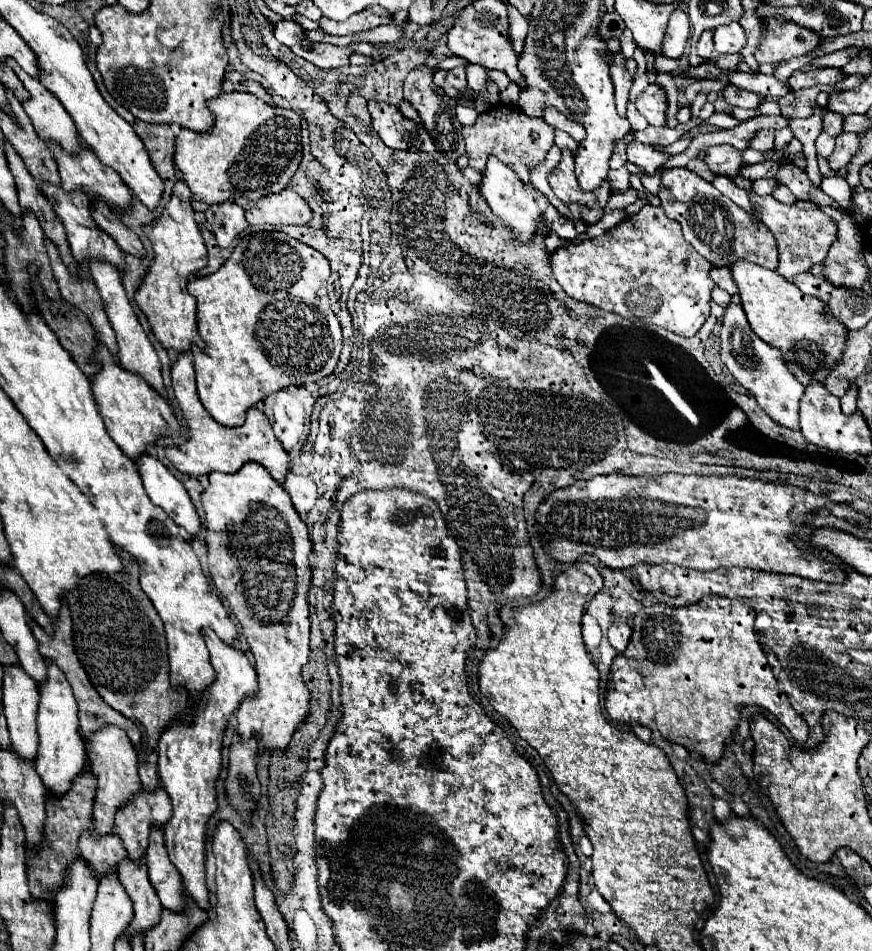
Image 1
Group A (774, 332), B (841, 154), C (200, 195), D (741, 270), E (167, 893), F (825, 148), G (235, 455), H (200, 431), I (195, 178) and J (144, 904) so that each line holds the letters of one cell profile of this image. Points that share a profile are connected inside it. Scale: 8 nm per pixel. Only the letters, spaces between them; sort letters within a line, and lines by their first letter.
A D
B
C I
E
F
G H
J

